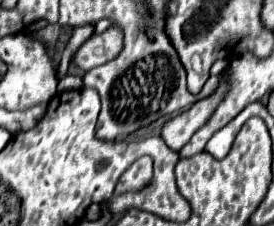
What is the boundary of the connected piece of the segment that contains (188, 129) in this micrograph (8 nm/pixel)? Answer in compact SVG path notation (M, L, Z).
M222 84L214 96L210 96L202 102L196 102L190 110L186 110L180 116L166 122L162 128L162 138L166 140L166 144L170 148L174 148L176 152L180 152L180 148L192 138L192 134L210 118L216 104L222 100L224 92L226 92L226 84Z

